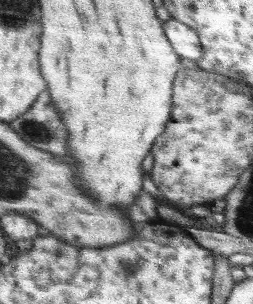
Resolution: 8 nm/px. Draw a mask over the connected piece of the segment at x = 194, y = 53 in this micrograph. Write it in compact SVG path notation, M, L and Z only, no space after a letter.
M173 18L162 22L166 38L180 59L199 60L203 55L200 39L196 31L187 24Z

